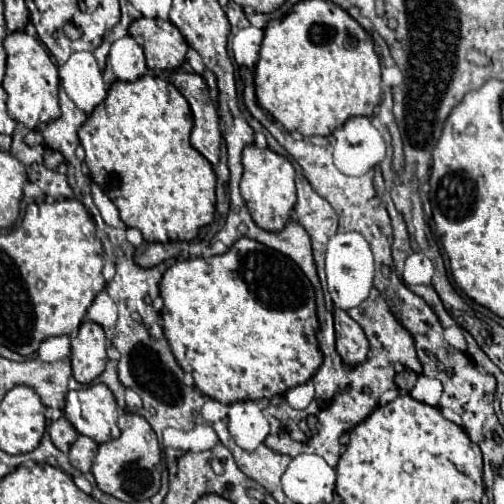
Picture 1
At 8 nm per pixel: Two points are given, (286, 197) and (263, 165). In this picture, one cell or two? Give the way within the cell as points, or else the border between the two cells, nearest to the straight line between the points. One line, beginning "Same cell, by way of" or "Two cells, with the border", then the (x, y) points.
Same cell, by way of (283, 176)

